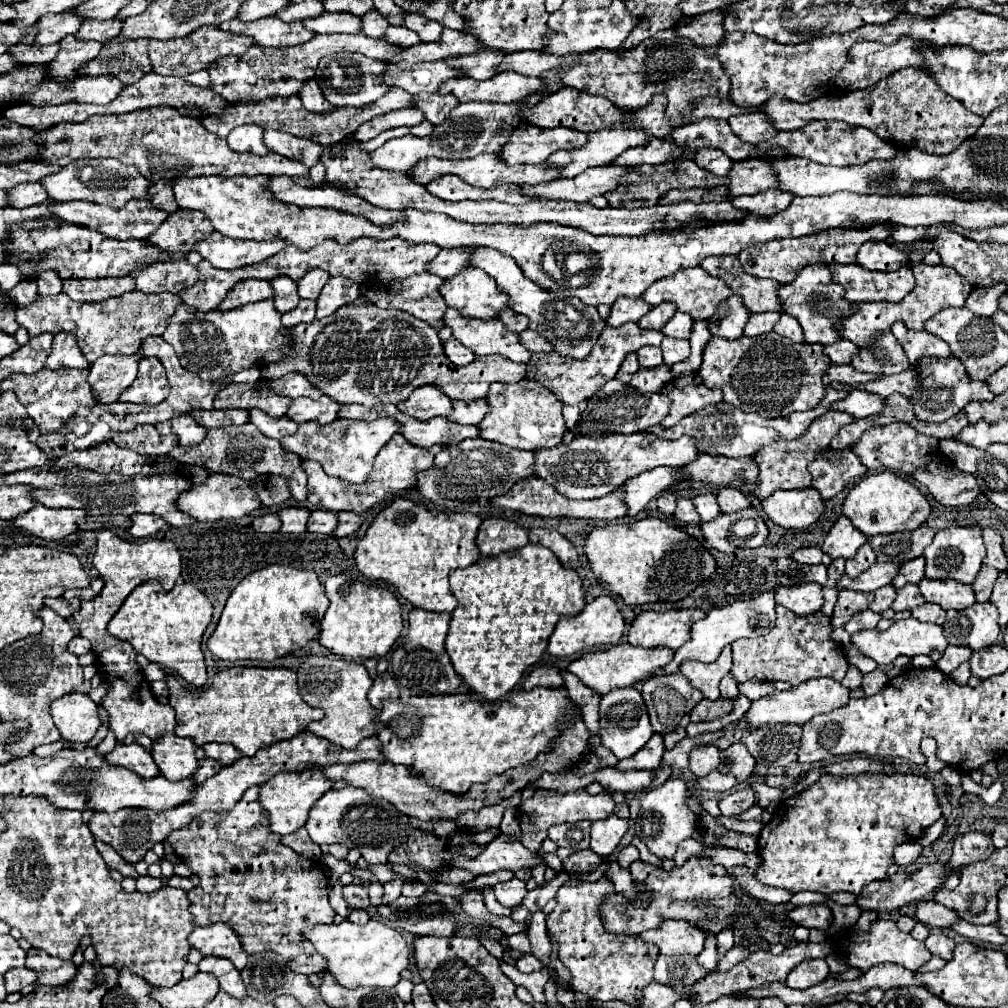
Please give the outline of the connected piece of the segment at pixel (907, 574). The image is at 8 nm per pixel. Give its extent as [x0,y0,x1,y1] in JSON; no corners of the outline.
[891,556,925,588]

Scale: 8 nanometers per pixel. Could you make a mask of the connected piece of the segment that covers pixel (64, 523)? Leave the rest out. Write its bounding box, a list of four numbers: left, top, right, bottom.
[13,504,85,540]

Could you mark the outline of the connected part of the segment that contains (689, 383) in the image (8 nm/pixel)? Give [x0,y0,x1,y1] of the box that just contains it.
[661,374,719,428]

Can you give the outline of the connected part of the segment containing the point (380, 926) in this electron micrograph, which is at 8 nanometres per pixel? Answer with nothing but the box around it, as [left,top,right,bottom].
[305,920,409,988]

